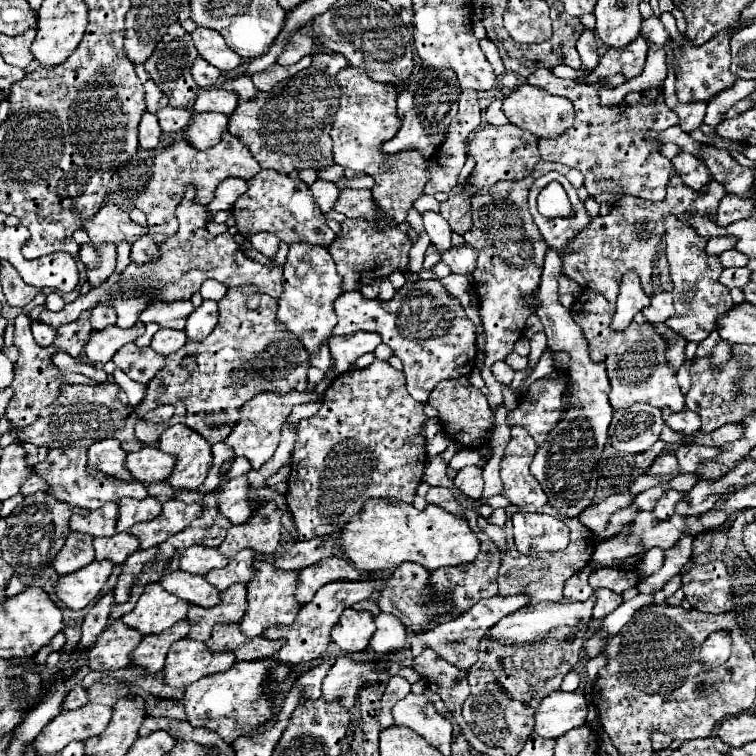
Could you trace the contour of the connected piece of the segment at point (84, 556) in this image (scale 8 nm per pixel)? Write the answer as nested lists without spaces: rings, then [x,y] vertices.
[[[72,531],[70,537],[66,539],[62,551],[56,555],[52,567],[60,573],[60,575],[68,575],[74,573],[78,569],[82,569],[84,565],[94,561],[94,549],[92,549],[92,537],[88,533],[78,533]]]

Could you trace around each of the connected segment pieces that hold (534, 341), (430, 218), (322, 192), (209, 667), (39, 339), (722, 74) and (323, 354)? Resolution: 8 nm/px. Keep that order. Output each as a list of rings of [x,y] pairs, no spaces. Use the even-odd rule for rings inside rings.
[[[544,331],[534,333],[532,339],[530,339],[530,345],[532,345],[532,351],[530,351],[530,355],[528,355],[528,359],[530,359],[528,367],[536,367],[540,355],[542,355],[544,349],[546,349],[546,333],[544,333]]]
[[[424,211],[422,213],[422,219],[424,219],[424,229],[430,235],[432,245],[436,245],[440,251],[450,249],[452,247],[450,245],[452,231],[450,231],[448,221],[440,213],[436,213],[436,211]]]
[[[318,179],[314,185],[310,185],[310,191],[312,191],[314,201],[318,203],[322,213],[330,213],[332,211],[334,203],[338,199],[338,193],[340,193],[336,183],[328,183],[328,181],[322,181],[322,179]]]
[[[178,639],[166,657],[164,679],[170,687],[184,689],[200,677],[228,671],[234,665],[236,657],[232,651],[212,653],[204,643],[194,639]]]
[[[34,319],[34,321],[32,321],[32,333],[34,333],[36,343],[42,345],[42,347],[46,347],[46,345],[50,345],[50,343],[54,341],[56,329],[50,329],[50,325],[46,325],[46,323]]]
[[[720,33],[718,37],[714,37],[714,41],[708,41],[706,45],[700,45],[698,49],[694,49],[690,45],[690,41],[686,41],[686,39],[684,39],[682,49],[678,49],[678,45],[674,43],[674,65],[676,65],[676,79],[678,79],[676,81],[676,97],[678,97],[678,101],[682,101],[682,103],[708,101],[718,91],[730,87],[736,81],[736,75],[732,75],[728,71],[730,35],[732,33]]]
[[[326,343],[322,345],[322,349],[320,349],[318,355],[312,355],[312,357],[310,357],[310,365],[312,365],[312,367],[318,367],[318,369],[322,369],[322,371],[328,371],[328,369],[330,369],[332,359],[330,359],[330,351],[328,351],[328,345],[326,345]]]

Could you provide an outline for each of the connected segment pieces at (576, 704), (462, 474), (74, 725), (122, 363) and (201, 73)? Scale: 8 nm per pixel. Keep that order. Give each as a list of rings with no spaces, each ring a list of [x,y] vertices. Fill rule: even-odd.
[[[554,691],[542,699],[538,713],[534,715],[534,733],[544,739],[558,739],[570,729],[586,723],[586,701],[580,693]]]
[[[464,467],[456,473],[454,477],[454,485],[458,489],[462,489],[464,495],[472,497],[472,499],[480,499],[480,493],[482,493],[482,469],[480,467]]]
[[[86,703],[76,711],[62,711],[54,717],[34,739],[32,747],[38,755],[52,755],[62,751],[70,741],[86,741],[102,733],[110,721],[112,707]]]
[[[126,343],[112,357],[112,361],[130,379],[138,383],[148,383],[158,373],[158,369],[162,369],[164,355],[158,355],[152,347],[138,347],[136,343]]]
[[[198,57],[194,61],[194,67],[192,67],[192,77],[194,81],[202,87],[202,89],[212,89],[212,85],[218,81],[220,77],[220,69],[216,69],[214,65],[210,65],[208,61],[204,61],[202,57]]]

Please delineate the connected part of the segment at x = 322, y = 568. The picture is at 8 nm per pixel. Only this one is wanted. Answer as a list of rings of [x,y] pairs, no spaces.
[[[328,557],[326,561],[320,561],[318,565],[310,565],[306,569],[300,571],[300,577],[298,577],[298,599],[304,603],[308,603],[314,593],[330,583],[330,581],[340,581],[340,579],[346,579],[346,581],[358,581],[360,579],[360,573],[354,565],[350,565],[346,559],[342,557]]]

